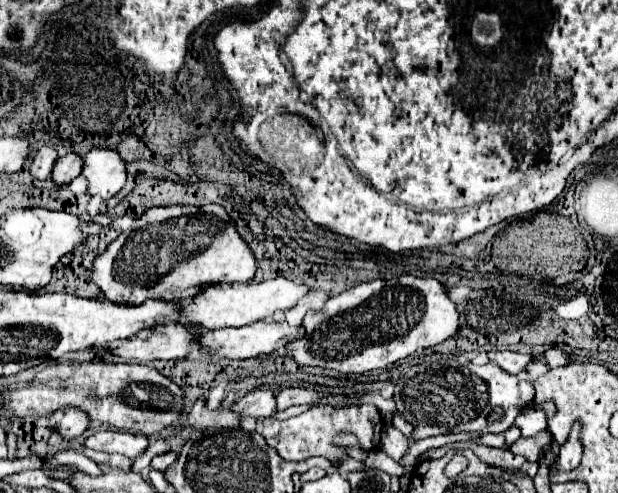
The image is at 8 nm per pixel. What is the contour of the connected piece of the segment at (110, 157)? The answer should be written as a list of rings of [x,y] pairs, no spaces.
[[[92,148],[84,156],[82,174],[88,178],[88,192],[108,200],[126,184],[126,162],[116,150]]]

